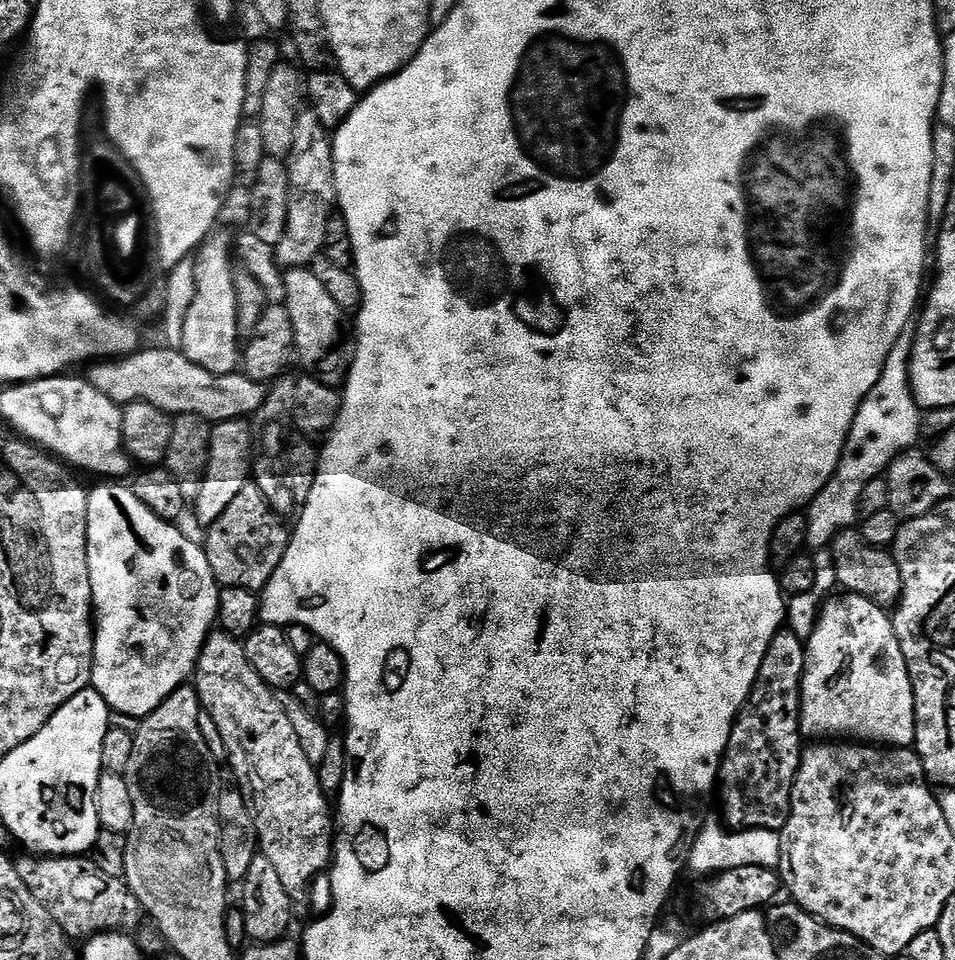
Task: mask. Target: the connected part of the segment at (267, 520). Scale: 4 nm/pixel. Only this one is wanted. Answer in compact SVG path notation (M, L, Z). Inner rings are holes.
M256 483L242 486L241 492L234 494L230 506L218 514L214 523L207 525L208 537L202 540L217 583L226 588L242 586L242 590L263 593L288 549L290 528L284 524L287 524L285 517L278 515L270 502L262 498L262 490Z

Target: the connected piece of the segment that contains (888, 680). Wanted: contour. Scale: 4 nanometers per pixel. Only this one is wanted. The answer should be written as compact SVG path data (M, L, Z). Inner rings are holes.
M836 594L820 609L817 624L806 641L804 677L800 683L800 730L805 737L847 738L876 746L906 748L916 743L916 699L906 658L898 646L892 617L870 598Z

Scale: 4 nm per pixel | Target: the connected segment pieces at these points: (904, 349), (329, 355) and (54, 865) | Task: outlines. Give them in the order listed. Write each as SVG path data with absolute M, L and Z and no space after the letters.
M911 335L898 338L894 350L886 358L886 366L874 382L874 390L866 394L858 414L854 418L854 426L850 426L850 434L846 438L846 446L842 450L842 458L826 486L807 505L808 518L807 547L812 550L827 549L832 540L840 532L853 527L858 520L858 502L862 490L871 479L878 479L887 473L898 456L909 451L920 439L920 417L922 409L916 403L912 392L912 341Z
M311 267L290 268L284 275L284 296L290 314L290 322L294 322L294 342L299 363L304 363L303 371L315 373L326 384L343 385L348 378L348 370L352 366L354 344L350 339L350 324L346 321L346 313L334 298L330 298L326 286L312 273Z
M23 854L15 857L16 875L26 882L26 886L34 894L38 902L42 902L44 912L50 914L50 918L61 928L73 942L87 941L101 932L114 932L117 930L132 930L140 924L142 909L138 898L130 889L128 884L118 877L111 877L100 870L91 858L84 856L42 856L39 854Z

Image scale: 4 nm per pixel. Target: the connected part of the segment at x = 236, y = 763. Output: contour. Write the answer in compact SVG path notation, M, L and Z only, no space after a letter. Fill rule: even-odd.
M219 630L209 633L197 658L194 687L202 711L214 718L222 734L228 755L226 764L236 775L240 793L246 798L246 806L250 810L250 818L254 818L259 851L270 858L274 870L278 870L278 879L282 881L282 886L286 886L288 893L293 898L300 898L308 883L323 868L325 871L331 865L334 855L334 812L330 804L328 808L330 796L322 790L317 765L306 758L306 750L302 750L302 742L298 742L298 734L294 734L294 726L290 718L286 718L286 710L282 710L276 692L268 687L258 670L250 666L250 658L246 658L246 650L237 637Z

